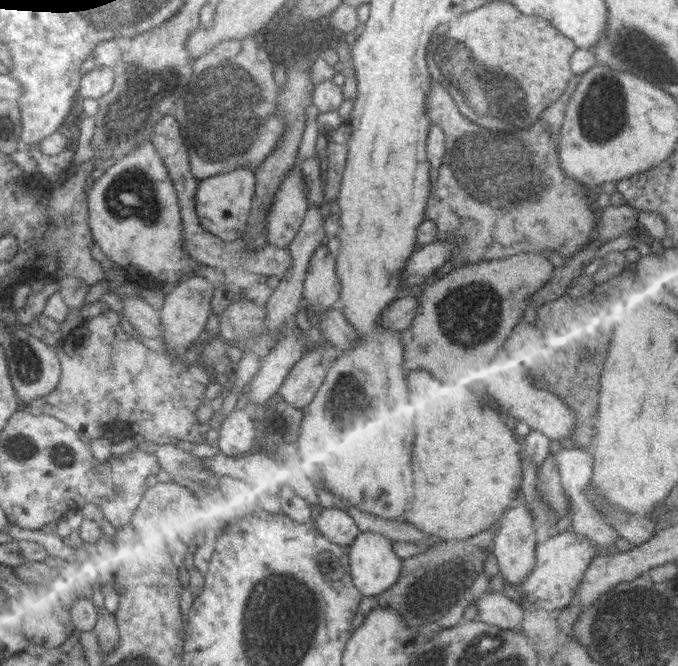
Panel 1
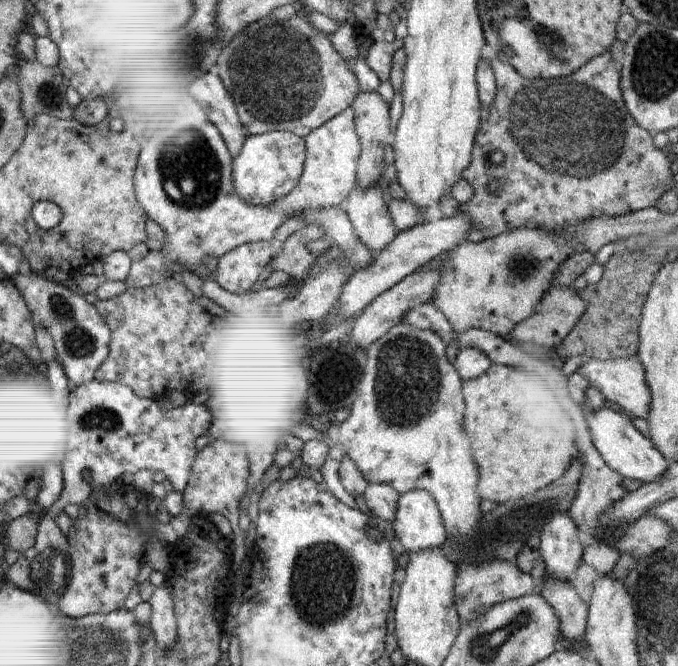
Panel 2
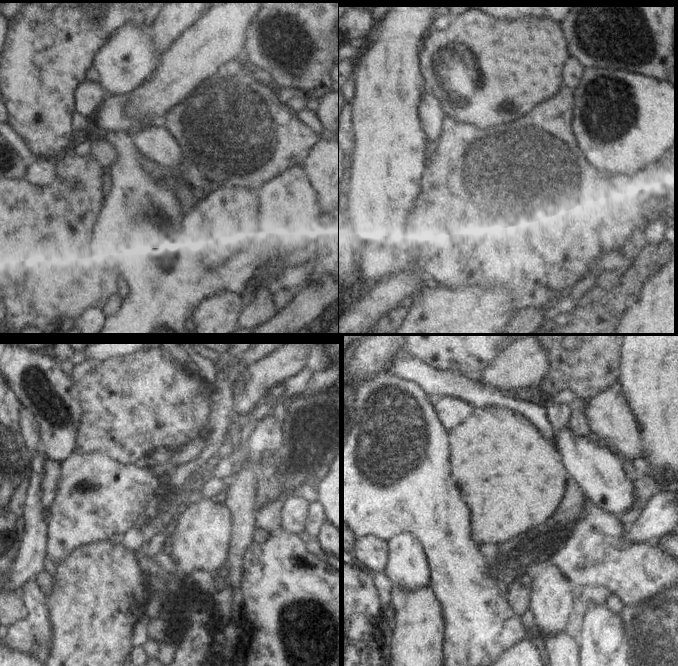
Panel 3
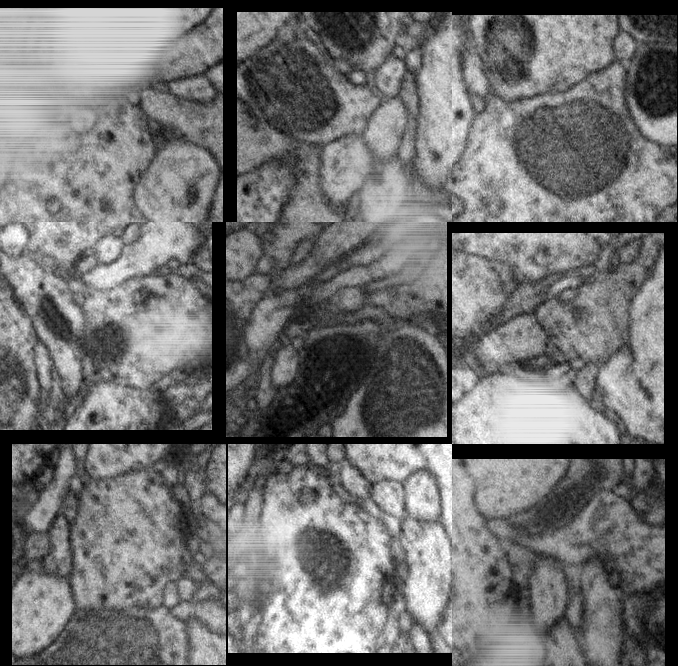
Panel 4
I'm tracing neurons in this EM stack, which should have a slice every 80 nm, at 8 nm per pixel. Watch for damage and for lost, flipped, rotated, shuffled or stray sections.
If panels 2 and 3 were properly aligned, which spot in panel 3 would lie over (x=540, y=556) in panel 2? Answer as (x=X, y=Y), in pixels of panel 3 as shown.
(x=529, y=596)

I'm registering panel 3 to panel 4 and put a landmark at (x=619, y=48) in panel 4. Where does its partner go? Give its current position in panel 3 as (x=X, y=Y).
(x=567, y=76)

